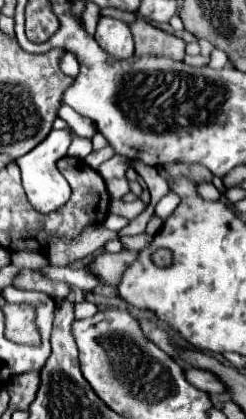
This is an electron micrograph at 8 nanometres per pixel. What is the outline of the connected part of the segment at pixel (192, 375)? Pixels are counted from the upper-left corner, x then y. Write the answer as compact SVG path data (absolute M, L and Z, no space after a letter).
M186 368L184 376L186 376L186 380L192 386L196 386L196 388L208 392L208 394L220 394L220 392L224 392L224 388L222 388L224 384L212 372L198 370L198 368Z

